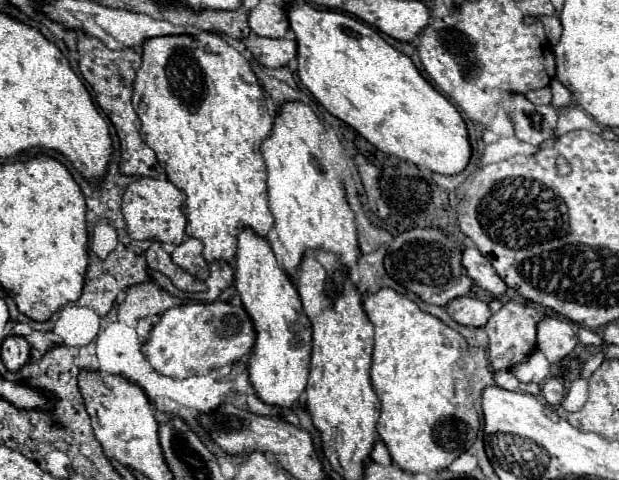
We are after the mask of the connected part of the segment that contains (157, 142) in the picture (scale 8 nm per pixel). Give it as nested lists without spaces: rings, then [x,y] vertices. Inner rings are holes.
[[[220,34],[150,38],[142,46],[142,66],[136,72],[132,104],[142,122],[142,140],[156,152],[168,180],[186,194],[182,206],[182,214],[188,220],[186,234],[204,244],[204,260],[232,262],[238,250],[238,234],[244,228],[252,228],[266,238],[274,226],[274,216],[268,208],[266,164],[260,146],[270,136],[274,118],[268,114],[262,86],[248,60]]]

